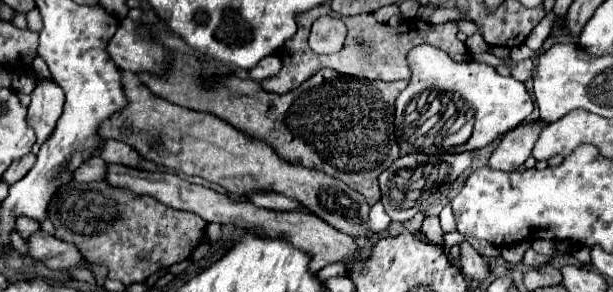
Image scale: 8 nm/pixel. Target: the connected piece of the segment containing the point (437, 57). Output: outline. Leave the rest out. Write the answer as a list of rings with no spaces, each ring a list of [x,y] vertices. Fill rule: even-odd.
[[[417,46],[409,52],[407,56],[409,66],[413,70],[409,86],[399,94],[397,98],[397,136],[399,136],[399,146],[407,152],[427,152],[423,146],[417,146],[417,120],[419,120],[419,110],[417,110],[417,100],[425,90],[441,90],[441,92],[455,92],[459,94],[473,110],[475,110],[475,128],[471,138],[455,146],[447,152],[469,152],[469,150],[479,150],[487,144],[491,144],[495,138],[501,138],[505,132],[513,130],[519,126],[531,112],[533,112],[533,100],[525,88],[523,82],[515,80],[513,76],[501,76],[497,70],[485,62],[455,62],[447,56],[447,52],[435,48],[435,46]]]

